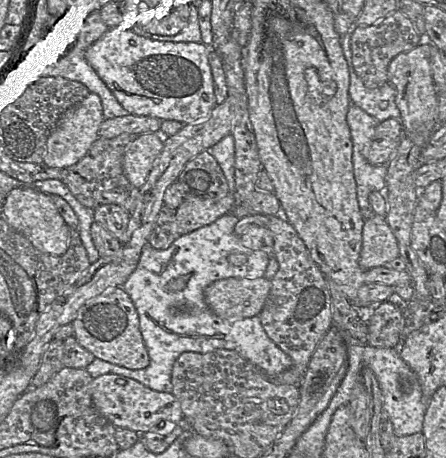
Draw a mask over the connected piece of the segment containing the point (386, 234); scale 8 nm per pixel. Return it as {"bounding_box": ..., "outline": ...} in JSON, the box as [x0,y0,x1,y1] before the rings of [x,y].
{"bounding_box":[359,216,399,269],"outline":[[[381,216],[366,218],[362,229],[359,264],[364,269],[382,266],[399,256],[396,238]]]}

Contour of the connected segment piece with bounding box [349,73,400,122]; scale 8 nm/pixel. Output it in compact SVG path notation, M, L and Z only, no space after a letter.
M352 73L349 96L352 104L357 105L379 122L400 118L400 110L395 102L395 87L389 81L378 88L369 89L355 73Z

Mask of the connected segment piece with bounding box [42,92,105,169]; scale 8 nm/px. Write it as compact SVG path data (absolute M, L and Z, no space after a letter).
M92 92L73 105L60 118L50 134L42 164L48 168L66 169L79 162L99 138L98 130L105 119L100 98Z

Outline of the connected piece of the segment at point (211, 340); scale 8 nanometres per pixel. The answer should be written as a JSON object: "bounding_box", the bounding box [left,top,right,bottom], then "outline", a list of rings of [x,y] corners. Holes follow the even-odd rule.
{"bounding_box":[86,212,291,393],"outline":[[[229,212],[211,224],[178,237],[167,249],[158,250],[149,244],[143,248],[136,269],[122,287],[130,296],[138,312],[140,331],[149,354],[150,363],[144,369],[133,370],[95,358],[86,367],[93,378],[109,373],[120,374],[134,379],[152,390],[171,393],[173,365],[182,353],[197,352],[206,354],[218,349],[238,352],[245,359],[257,365],[268,377],[275,376],[290,367],[291,358],[268,337],[259,316],[223,318],[214,314],[205,302],[204,290],[216,280],[258,278],[265,275],[271,256],[263,251],[252,250],[242,245],[240,236],[234,231],[238,219],[232,212]],[[235,253],[244,253],[247,256],[246,262],[238,266],[233,265],[229,260],[229,256]]]}

